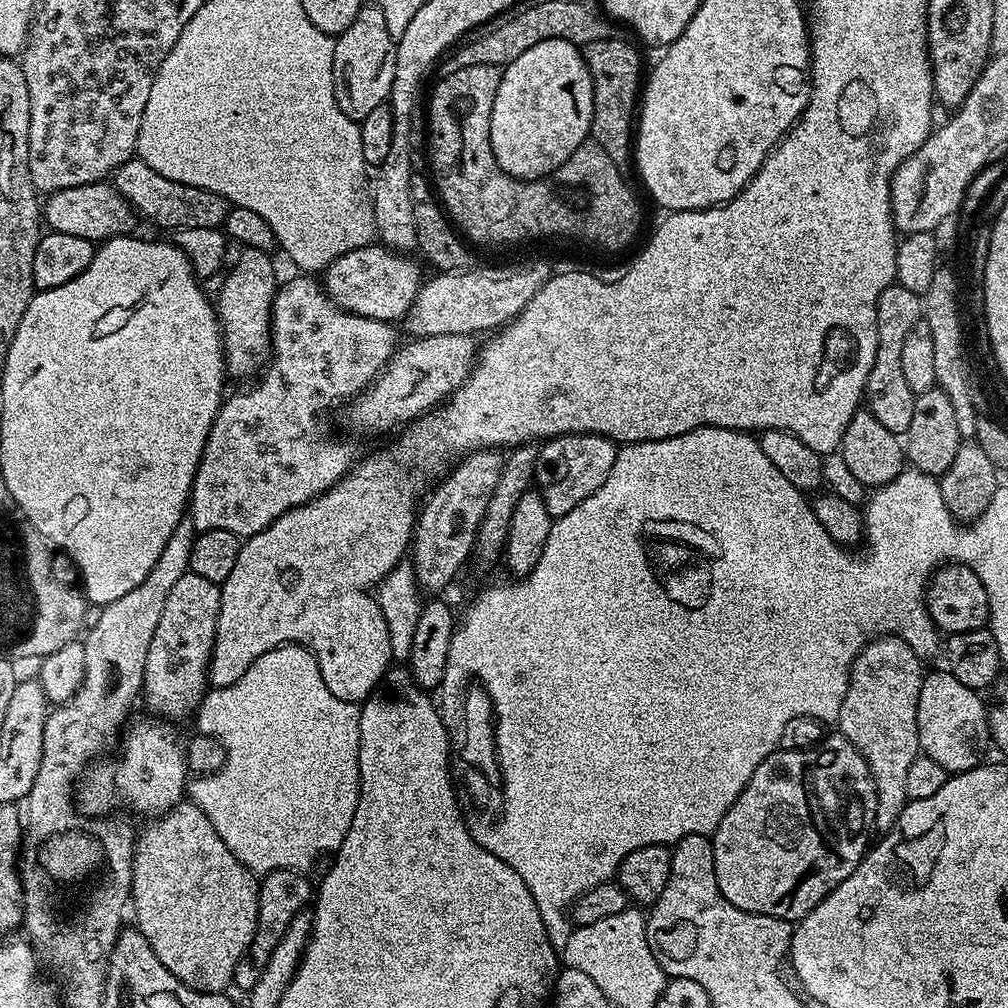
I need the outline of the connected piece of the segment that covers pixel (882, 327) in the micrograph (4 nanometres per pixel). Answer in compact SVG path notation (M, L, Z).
M894 282L889 288L882 290L876 309L878 310L878 318L876 319L878 350L874 354L874 366L870 366L870 374L868 375L866 408L867 411L874 414L874 418L878 418L878 422L882 422L882 426L886 426L886 430L890 430L895 436L903 437L910 430L917 393L910 390L910 386L906 383L906 378L902 371L902 346L906 343L906 334L910 334L910 330L914 330L914 326L921 323L922 300L917 293L906 290L906 286Z

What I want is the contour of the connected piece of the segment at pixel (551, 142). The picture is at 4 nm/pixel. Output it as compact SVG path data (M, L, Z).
M550 38L530 46L510 61L500 73L498 94L490 110L490 146L498 166L515 180L540 180L556 172L589 139L594 114L592 75L584 61L583 51L562 38Z

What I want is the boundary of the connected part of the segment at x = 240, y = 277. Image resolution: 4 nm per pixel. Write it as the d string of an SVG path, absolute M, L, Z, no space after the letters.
M243 247L240 252L241 257L235 264L234 271L226 274L224 286L214 300L221 323L225 369L231 377L248 376L253 371L254 374L263 363L262 354L269 353L273 298L278 287L274 266L268 256L270 254L265 249Z

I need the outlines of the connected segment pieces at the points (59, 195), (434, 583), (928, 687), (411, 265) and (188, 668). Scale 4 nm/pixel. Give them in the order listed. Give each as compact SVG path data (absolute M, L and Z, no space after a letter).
M108 182L70 186L70 190L58 190L51 193L42 204L42 220L53 232L75 234L77 238L86 238L93 242L103 242L111 236L123 236L131 233L138 221L137 213L132 211L128 200L115 186Z
M495 449L469 453L460 466L433 492L417 515L413 531L412 567L418 586L438 594L456 576L475 549L476 534L498 483L503 457Z
M941 670L941 672L929 671L922 682L922 690L918 694L920 751L934 762L938 762L938 766L945 768L949 774L979 768L985 759L984 751L990 748L988 710L985 701L980 701L980 696L981 693L977 689L962 686L962 682L958 682L958 678L954 678L951 672L947 670Z
M379 242L367 244L358 250L350 250L345 256L339 256L334 262L330 262L324 269L324 290L339 308L348 312L375 320L403 321L422 283L421 261L411 260L410 257L411 255L403 252L385 248Z
M189 570L166 598L166 607L162 609L162 618L158 618L158 627L154 629L154 638L150 641L150 654L146 654L146 674L142 689L142 700L148 703L149 713L160 718L170 716L191 717L199 708L209 687L208 666L212 663L212 647L216 641L216 627L220 613L220 585L209 582Z

